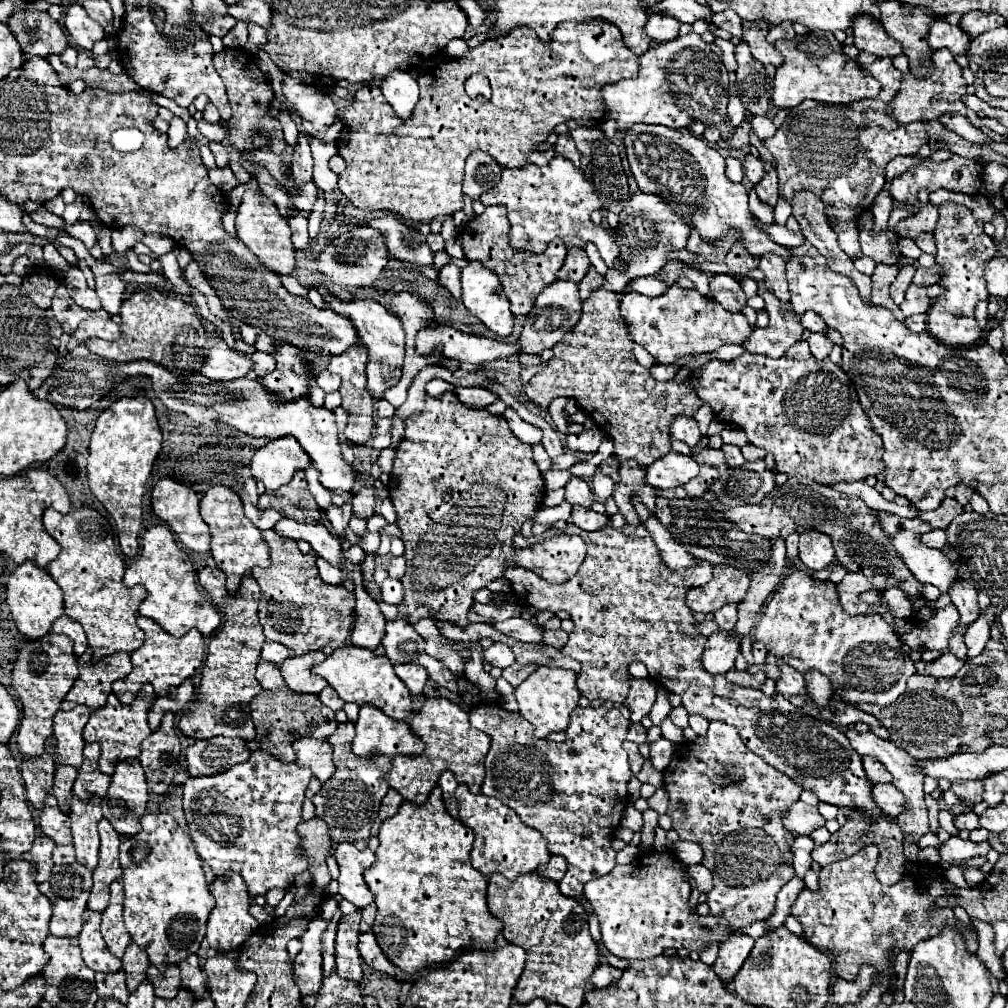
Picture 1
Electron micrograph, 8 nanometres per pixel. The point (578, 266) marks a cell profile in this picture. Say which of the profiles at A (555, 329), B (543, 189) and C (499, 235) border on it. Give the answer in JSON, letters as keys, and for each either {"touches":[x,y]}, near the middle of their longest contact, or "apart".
{"A":{"touches":[568,280]},"B":{"touches":[575,247]},"C":{"touches":[562,264]}}

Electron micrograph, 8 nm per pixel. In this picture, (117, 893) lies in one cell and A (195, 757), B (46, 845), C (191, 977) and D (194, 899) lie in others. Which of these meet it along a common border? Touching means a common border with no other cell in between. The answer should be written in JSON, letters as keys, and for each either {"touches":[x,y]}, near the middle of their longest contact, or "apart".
{"A":"apart","B":"apart","C":"apart","D":{"touches":[123,918]}}

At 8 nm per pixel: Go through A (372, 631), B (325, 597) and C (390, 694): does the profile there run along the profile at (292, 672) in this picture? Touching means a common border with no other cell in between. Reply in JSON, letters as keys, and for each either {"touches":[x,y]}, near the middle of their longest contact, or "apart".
{"A":"apart","B":{"touches":[306,653]},"C":{"touches":[317,674]}}

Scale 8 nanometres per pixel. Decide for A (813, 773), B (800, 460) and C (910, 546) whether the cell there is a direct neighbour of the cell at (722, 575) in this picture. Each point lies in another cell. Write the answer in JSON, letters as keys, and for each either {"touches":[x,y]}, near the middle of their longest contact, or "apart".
{"A":{"touches":[696,587]},"B":"apart","C":"apart"}

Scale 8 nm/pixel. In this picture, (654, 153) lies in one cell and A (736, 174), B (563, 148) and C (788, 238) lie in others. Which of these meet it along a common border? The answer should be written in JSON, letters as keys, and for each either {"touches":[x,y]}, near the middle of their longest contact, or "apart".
{"A":{"touches":[727,175]},"B":"apart","C":{"touches":[769,236]}}

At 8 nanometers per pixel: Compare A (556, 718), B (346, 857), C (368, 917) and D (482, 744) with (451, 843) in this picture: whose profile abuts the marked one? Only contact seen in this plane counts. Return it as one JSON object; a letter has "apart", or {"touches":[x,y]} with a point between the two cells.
{"A":"apart","B":{"touches":[365,881]},"C":{"touches":[375,915]},"D":{"touches":[425,800]}}

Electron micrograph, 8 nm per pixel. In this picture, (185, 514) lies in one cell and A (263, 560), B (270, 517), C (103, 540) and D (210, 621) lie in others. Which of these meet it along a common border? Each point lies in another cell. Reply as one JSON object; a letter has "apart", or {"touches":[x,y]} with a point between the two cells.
{"A":{"touches":[204,522]},"B":"apart","C":"apart","D":{"touches":[170,530]}}

